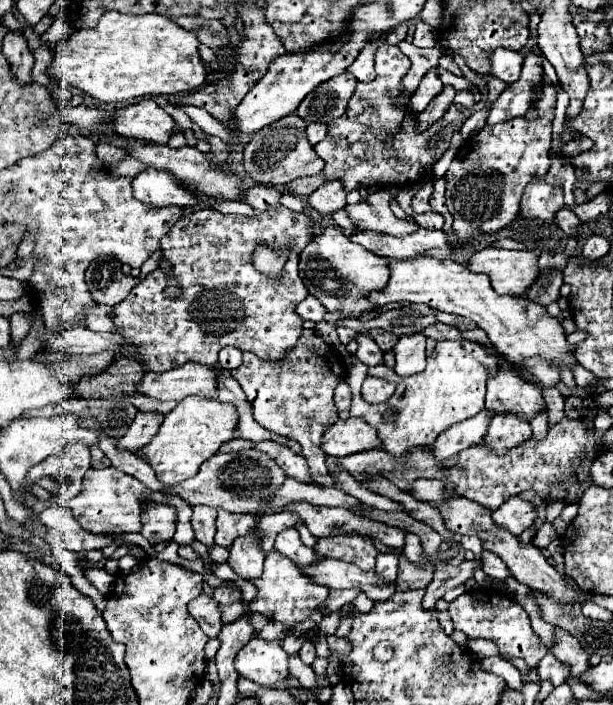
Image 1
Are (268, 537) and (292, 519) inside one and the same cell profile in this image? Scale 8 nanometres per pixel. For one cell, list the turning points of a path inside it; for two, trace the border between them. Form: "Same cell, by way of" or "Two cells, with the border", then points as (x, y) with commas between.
Same cell, by way of (278, 522)

